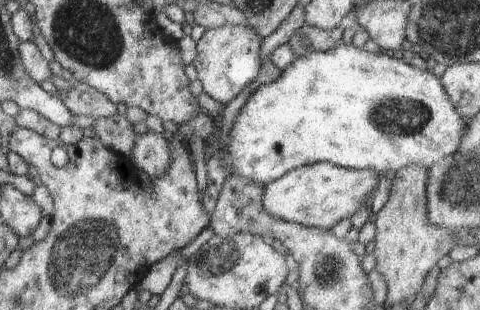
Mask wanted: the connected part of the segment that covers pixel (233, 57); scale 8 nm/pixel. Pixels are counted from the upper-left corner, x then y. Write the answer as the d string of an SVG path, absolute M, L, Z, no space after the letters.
M221 26L206 30L196 44L197 57L192 64L205 94L226 107L258 78L261 64L258 38L254 30L247 26Z

